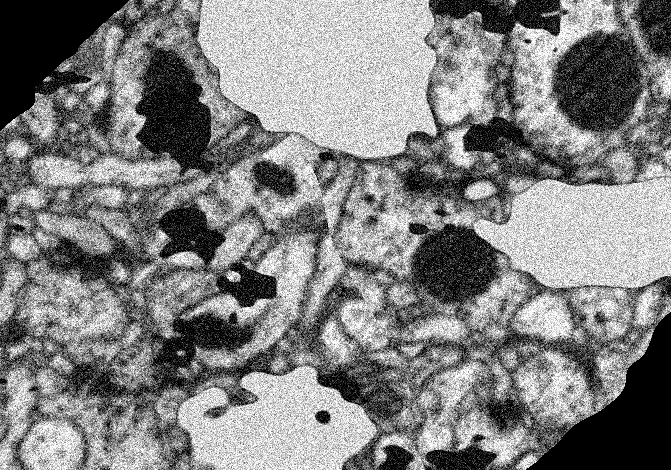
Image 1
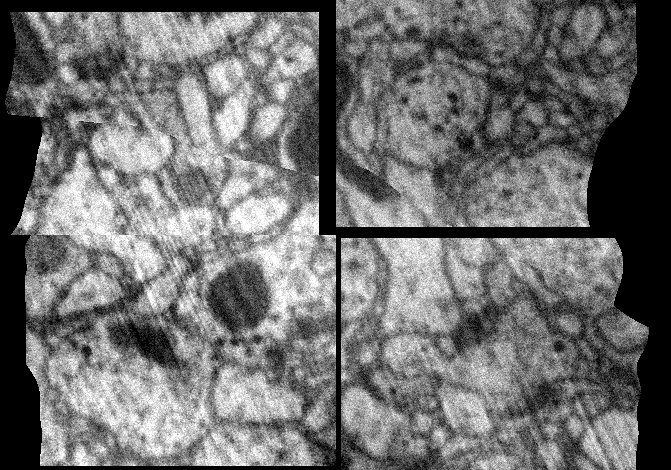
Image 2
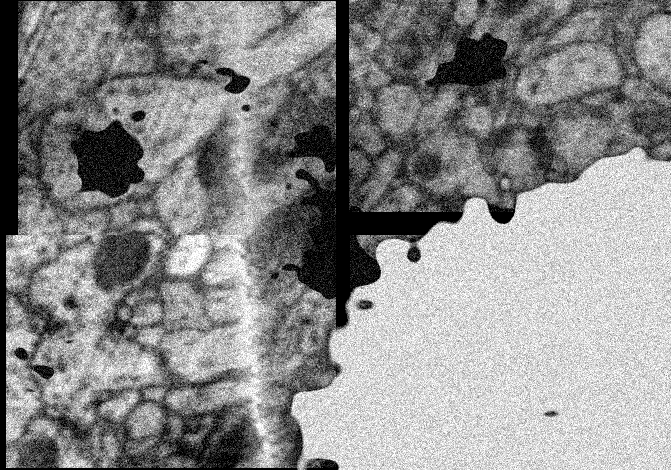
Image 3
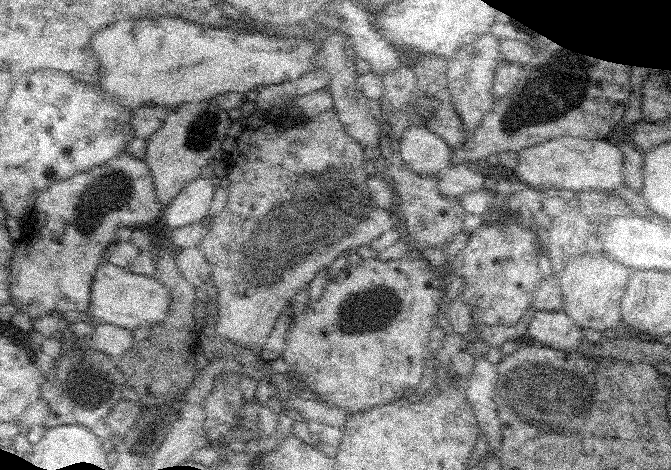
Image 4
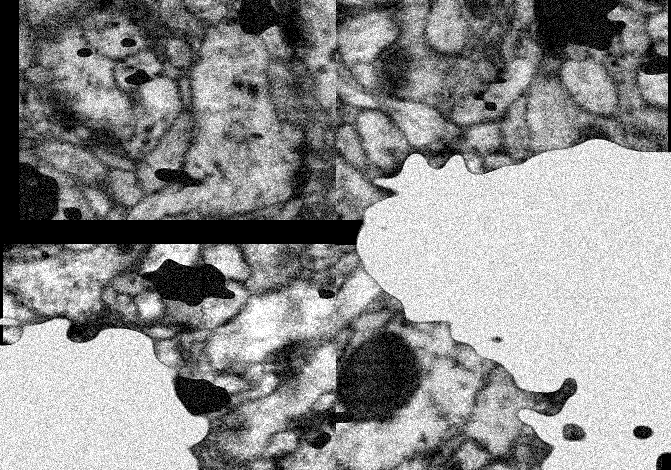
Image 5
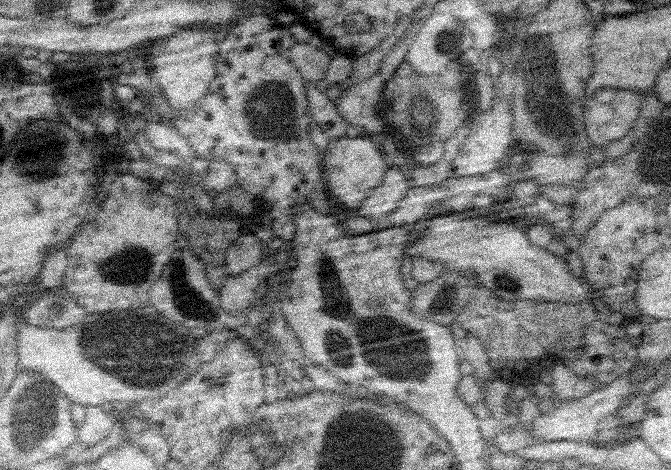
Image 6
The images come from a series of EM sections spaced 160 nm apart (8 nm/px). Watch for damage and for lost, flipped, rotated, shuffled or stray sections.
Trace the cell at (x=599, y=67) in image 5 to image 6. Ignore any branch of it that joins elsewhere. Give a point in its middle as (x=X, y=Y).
(x=611, y=113)

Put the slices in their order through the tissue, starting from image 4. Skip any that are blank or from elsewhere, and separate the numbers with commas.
4, 3, 5, 2, 1, 6

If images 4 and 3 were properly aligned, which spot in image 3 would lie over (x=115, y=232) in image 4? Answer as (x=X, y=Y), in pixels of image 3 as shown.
(x=129, y=300)

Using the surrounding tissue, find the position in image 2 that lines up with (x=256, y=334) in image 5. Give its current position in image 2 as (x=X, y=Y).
(x=448, y=325)

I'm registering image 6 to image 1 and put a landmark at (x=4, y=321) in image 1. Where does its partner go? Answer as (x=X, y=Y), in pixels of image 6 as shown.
(x=631, y=416)

